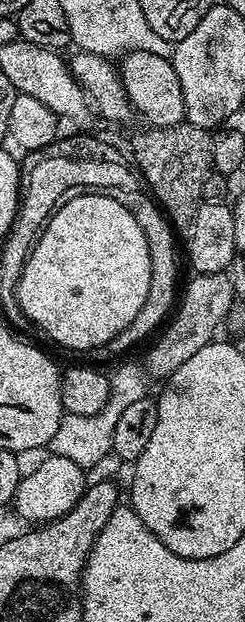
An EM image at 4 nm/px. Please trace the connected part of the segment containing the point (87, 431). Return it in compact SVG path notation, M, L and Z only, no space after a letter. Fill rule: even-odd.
M140 364L137 365L117 365L113 369L113 373L108 374L109 398L103 407L103 411L95 411L95 415L62 416L59 431L55 431L51 442L52 455L71 459L72 463L88 467L98 463L99 459L108 453L112 453L115 423L119 423L119 415L123 415L124 409L130 403L136 403L138 399L147 396L147 389L145 389L147 373Z

